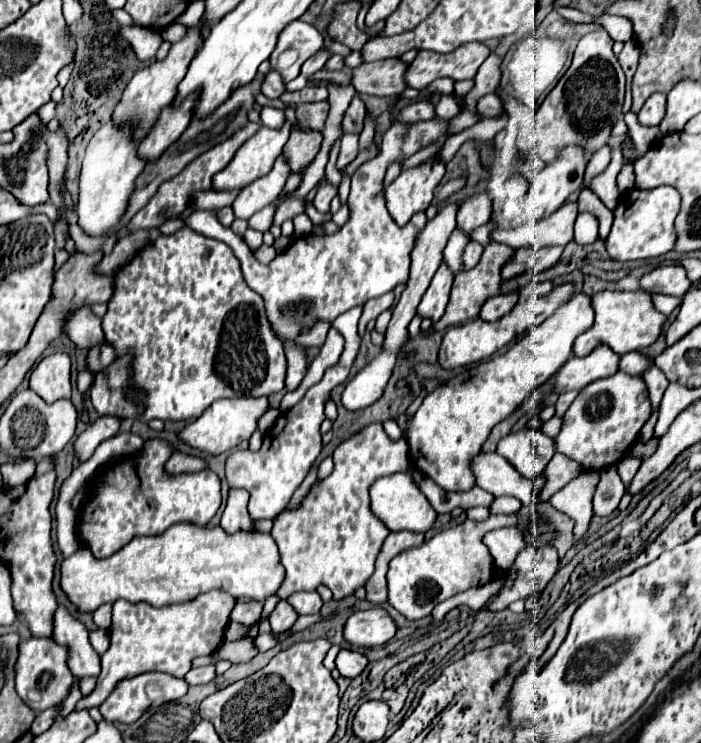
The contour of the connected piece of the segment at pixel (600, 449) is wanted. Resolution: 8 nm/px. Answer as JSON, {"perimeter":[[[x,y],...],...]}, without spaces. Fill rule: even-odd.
{"perimeter":[[[614,373],[584,387],[562,417],[562,429],[554,439],[556,453],[578,461],[586,471],[600,471],[616,463],[626,449],[638,439],[642,425],[650,417],[648,389],[642,377]]]}

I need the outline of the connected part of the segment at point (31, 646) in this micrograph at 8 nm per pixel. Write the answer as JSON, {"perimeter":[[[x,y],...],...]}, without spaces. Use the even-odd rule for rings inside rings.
{"perimeter":[[[32,637],[20,643],[20,657],[16,663],[16,691],[20,699],[36,713],[60,705],[76,677],[68,669],[68,647],[54,643],[50,637]]]}

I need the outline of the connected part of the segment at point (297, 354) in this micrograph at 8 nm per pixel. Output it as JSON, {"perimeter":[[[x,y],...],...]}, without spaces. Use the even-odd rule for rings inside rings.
{"perimeter":[[[286,347],[286,359],[288,359],[288,375],[286,375],[286,391],[298,389],[300,381],[306,375],[306,353],[298,347]]]}

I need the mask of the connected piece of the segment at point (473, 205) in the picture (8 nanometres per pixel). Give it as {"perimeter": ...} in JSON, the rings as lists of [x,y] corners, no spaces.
{"perimeter":[[[476,193],[468,197],[460,209],[458,209],[458,227],[466,233],[472,233],[476,227],[484,225],[484,221],[490,221],[492,213],[492,201],[488,193]]]}

